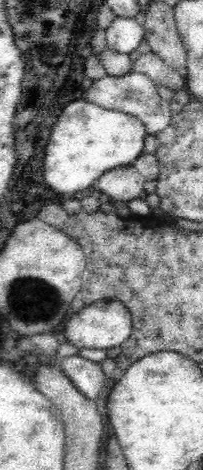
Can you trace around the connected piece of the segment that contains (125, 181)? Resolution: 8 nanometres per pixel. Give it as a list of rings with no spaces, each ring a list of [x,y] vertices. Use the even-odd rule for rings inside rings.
[[[121,166],[104,172],[96,182],[106,199],[127,203],[140,196],[147,180],[133,167]]]

